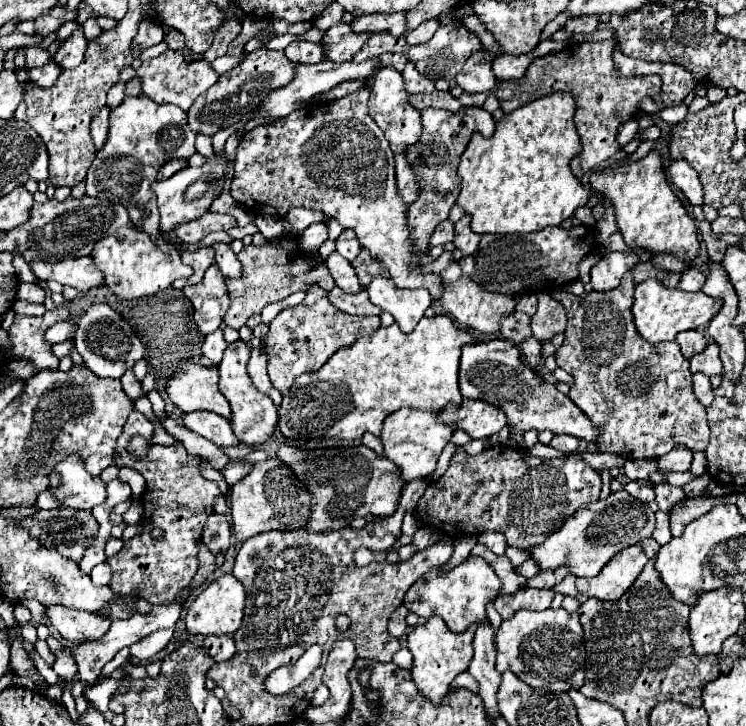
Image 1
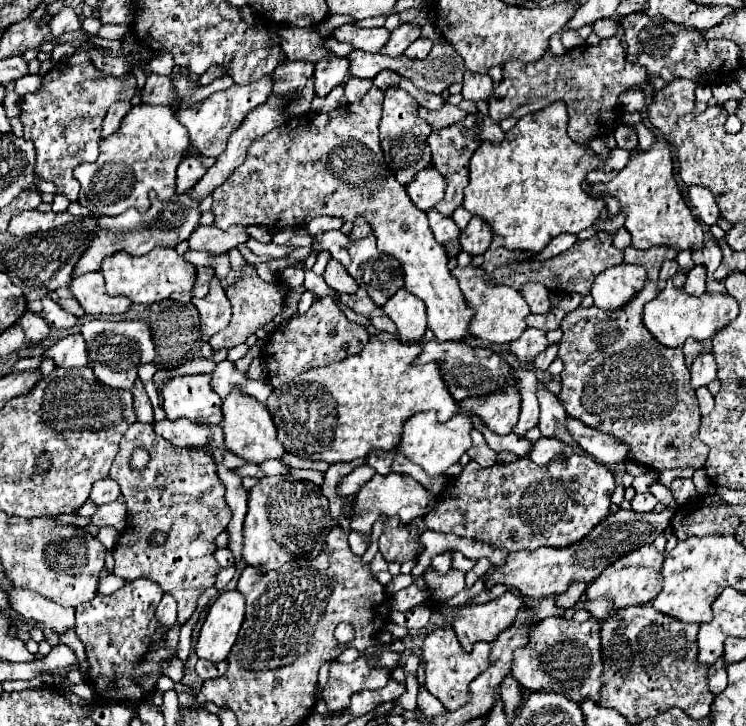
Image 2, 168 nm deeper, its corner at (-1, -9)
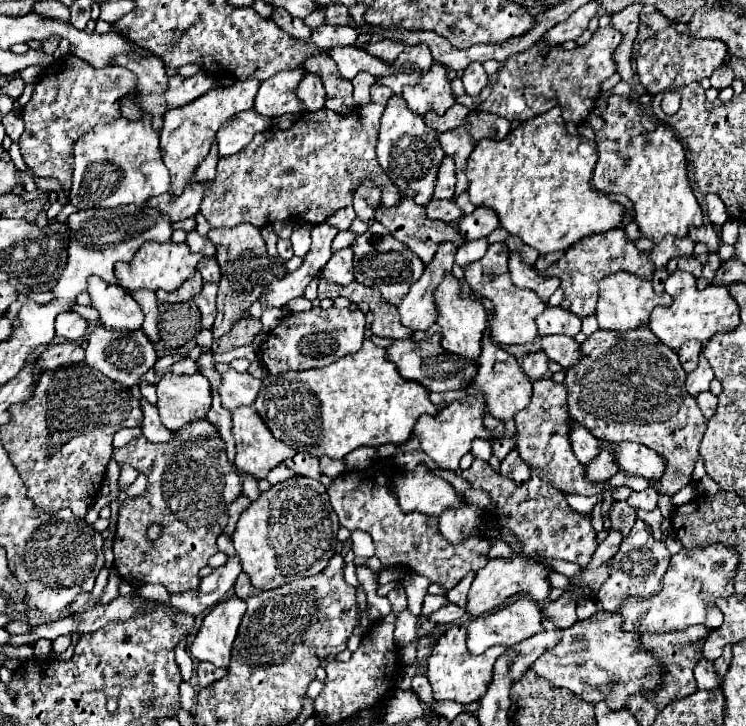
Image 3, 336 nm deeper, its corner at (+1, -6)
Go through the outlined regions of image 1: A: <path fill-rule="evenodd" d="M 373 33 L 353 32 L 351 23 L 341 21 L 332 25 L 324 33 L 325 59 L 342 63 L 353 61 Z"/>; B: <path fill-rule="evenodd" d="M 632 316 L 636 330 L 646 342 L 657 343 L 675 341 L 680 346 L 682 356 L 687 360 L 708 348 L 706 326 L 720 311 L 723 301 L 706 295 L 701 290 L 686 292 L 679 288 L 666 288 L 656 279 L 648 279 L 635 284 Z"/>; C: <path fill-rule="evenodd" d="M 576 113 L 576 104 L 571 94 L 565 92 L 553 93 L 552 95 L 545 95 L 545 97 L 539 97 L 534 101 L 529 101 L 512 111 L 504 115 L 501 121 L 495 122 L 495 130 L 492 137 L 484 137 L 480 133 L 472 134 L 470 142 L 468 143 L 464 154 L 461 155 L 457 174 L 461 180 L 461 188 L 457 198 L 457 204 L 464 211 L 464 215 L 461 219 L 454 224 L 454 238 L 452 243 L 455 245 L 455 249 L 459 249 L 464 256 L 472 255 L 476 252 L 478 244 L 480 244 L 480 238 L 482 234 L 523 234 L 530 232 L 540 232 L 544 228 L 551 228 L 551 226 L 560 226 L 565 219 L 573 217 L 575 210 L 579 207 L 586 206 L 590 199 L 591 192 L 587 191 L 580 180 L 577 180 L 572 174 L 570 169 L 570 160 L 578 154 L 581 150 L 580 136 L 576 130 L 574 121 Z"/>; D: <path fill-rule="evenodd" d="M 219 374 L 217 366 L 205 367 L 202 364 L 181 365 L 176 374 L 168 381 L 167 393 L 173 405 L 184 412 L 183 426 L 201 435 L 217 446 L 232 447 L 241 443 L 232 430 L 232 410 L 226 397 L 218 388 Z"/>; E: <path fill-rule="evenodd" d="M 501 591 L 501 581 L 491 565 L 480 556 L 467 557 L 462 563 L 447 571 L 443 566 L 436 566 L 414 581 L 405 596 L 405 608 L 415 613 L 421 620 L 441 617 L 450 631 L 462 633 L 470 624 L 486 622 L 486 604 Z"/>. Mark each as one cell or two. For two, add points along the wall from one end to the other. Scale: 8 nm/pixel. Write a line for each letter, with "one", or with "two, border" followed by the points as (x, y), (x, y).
A: one
B: two, border (705, 329), (698, 327), (682, 330), (674, 337), (675, 339)
C: two, border (465, 214), (470, 218), (469, 227), (480, 236)
D: two, border (185, 413), (194, 410), (209, 410), (221, 414), (230, 420)
E: one

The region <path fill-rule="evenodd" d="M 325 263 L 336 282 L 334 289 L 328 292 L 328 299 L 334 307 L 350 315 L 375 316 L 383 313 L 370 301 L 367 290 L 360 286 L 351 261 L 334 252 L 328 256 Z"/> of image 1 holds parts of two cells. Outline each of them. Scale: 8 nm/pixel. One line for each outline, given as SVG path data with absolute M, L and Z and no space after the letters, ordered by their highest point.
M338 252L329 255L325 263L334 282L336 282L336 286L344 293L356 294L363 288L360 286L355 269L352 268L351 261L344 259Z
M335 286L332 291L328 292L328 299L334 307L350 315L375 316L383 313L370 301L365 288L360 289L356 294L348 294Z

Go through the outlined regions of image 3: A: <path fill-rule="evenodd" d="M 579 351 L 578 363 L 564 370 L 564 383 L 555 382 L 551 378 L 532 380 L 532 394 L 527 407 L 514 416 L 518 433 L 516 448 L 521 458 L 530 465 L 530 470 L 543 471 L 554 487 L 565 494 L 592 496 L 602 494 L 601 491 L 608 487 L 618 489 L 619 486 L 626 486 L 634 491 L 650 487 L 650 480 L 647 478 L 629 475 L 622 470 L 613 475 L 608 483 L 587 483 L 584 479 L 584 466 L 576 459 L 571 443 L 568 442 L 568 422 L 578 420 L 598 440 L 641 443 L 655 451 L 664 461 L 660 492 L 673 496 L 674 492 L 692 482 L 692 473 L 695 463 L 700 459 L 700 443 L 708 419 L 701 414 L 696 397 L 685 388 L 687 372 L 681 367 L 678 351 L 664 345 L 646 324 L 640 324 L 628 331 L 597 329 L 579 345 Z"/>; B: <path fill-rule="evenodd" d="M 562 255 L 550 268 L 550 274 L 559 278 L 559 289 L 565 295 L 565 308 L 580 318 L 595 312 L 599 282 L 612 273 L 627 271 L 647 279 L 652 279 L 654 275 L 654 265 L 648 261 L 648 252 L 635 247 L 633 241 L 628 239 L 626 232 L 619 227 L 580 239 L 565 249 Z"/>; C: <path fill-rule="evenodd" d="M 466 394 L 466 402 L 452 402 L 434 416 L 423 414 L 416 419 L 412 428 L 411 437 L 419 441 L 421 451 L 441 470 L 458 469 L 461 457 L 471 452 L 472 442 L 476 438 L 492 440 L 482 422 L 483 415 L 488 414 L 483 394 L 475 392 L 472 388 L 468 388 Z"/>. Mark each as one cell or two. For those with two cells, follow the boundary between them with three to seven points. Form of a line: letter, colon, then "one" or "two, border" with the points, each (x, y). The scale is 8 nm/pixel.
A: two, border (564, 383), (567, 413), (572, 419)
B: one
C: one

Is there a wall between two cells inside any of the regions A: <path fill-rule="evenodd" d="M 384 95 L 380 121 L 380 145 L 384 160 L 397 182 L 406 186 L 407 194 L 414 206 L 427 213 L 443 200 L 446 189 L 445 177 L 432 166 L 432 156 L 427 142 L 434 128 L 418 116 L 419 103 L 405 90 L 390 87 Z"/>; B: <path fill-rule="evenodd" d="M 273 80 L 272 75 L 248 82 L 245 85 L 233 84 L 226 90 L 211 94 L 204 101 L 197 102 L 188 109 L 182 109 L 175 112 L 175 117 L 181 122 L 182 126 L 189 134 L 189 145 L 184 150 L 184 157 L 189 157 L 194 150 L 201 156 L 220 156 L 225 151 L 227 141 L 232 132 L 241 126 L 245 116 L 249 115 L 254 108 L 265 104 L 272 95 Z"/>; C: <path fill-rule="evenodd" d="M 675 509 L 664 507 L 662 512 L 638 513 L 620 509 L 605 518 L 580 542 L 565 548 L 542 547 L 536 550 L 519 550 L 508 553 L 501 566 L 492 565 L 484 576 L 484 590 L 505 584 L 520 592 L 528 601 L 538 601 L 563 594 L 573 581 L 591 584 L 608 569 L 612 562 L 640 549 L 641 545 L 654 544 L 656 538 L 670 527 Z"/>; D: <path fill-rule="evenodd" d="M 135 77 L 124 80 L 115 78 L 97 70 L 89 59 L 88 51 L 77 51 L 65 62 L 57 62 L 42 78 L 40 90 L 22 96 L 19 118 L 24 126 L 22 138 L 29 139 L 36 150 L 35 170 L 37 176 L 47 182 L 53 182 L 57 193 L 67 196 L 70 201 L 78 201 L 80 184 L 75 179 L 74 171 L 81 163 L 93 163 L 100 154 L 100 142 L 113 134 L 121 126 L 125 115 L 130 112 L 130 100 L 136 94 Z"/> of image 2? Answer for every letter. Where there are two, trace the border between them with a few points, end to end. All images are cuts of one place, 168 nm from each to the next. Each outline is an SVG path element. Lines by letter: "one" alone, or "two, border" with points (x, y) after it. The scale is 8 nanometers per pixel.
A: two, border (431, 166), (424, 167), (406, 187)
B: one
C: one
D: two, border (129, 101), (118, 100), (108, 108), (101, 126), (101, 139)

